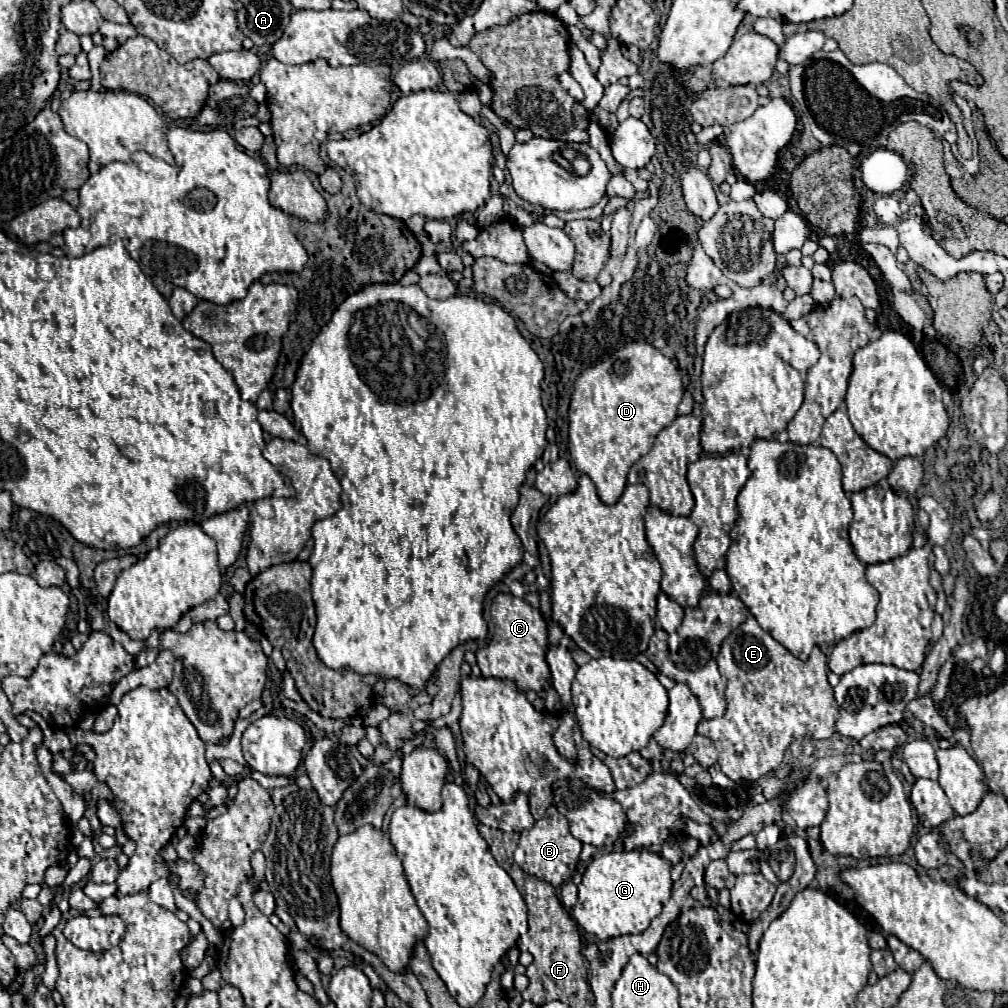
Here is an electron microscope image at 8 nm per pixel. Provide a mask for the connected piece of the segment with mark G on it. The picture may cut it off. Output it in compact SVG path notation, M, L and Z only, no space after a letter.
M647 849L610 852L594 858L586 868L572 916L588 934L598 936L600 940L642 934L660 914L664 902L670 900L670 892L670 864L660 854L652 854Z

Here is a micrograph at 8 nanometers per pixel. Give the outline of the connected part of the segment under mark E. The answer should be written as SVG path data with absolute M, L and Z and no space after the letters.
M748 616L724 642L718 654L720 674L728 680L726 684L726 712L714 720L702 720L698 724L698 734L708 736L718 750L720 770L734 782L746 780L756 782L764 774L776 770L784 758L786 748L798 736L814 736L818 740L830 738L834 734L834 724L838 720L838 706L828 684L828 658L816 646L806 662L794 658L782 644L778 644L768 632L760 628L754 616Z

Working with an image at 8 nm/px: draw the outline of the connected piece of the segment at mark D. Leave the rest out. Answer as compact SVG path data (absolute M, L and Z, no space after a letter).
M630 342L578 376L568 412L568 448L576 468L590 476L604 504L618 502L630 466L648 454L656 434L676 418L682 394L676 364L648 342Z

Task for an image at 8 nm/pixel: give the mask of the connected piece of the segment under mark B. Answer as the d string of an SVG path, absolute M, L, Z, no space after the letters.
M550 806L530 830L520 832L520 840L514 852L514 862L528 874L534 874L540 880L550 882L554 888L562 886L564 882L572 880L578 864L578 854L580 854L582 842L572 838L568 830L568 820L556 810L556 806Z

